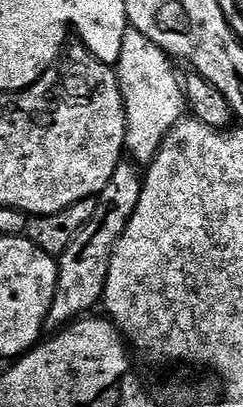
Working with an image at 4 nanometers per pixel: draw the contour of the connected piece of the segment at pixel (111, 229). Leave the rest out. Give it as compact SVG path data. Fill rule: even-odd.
M123 161L112 175L111 181L98 195L93 217L72 239L66 251L58 256L55 297L45 322L48 330L57 331L68 326L90 312L87 310L102 300L113 246L138 204L143 183L140 170L137 171L129 161Z

